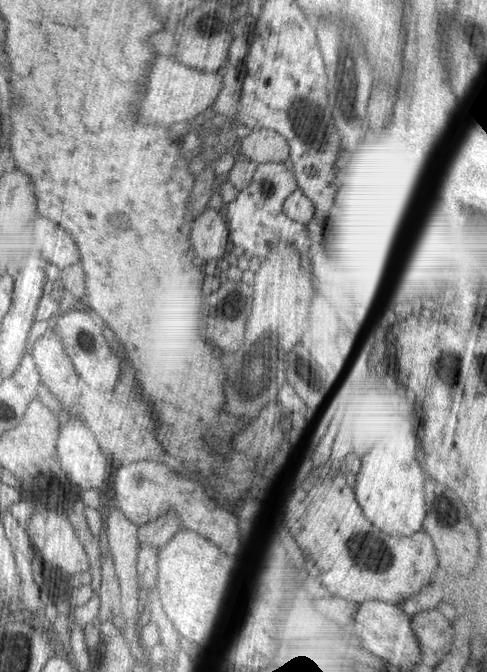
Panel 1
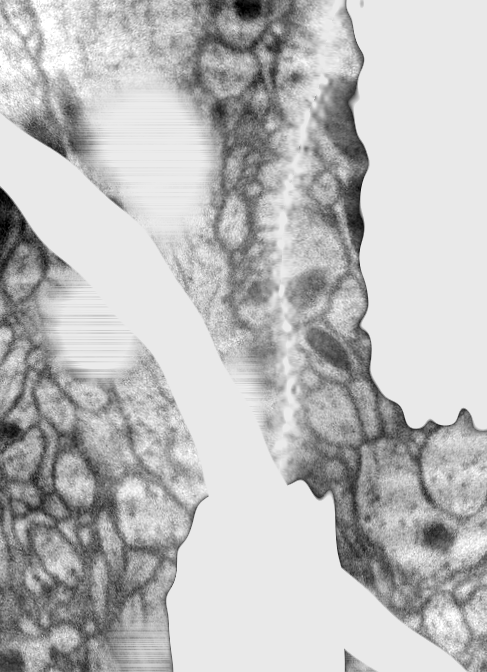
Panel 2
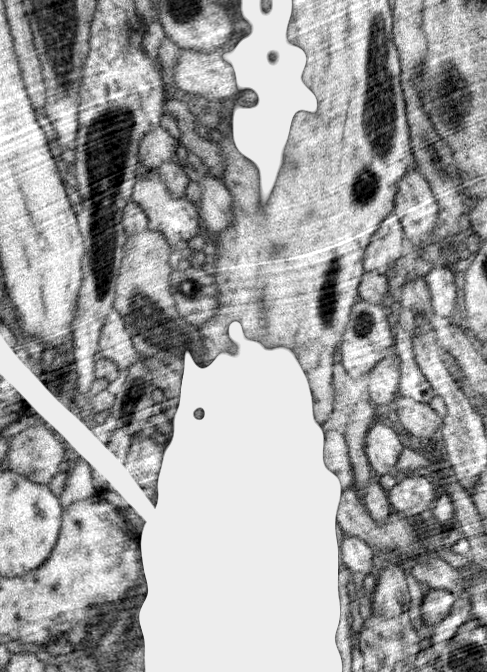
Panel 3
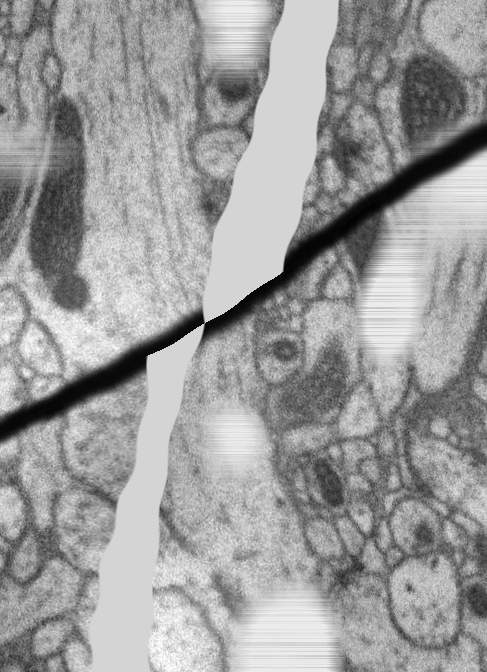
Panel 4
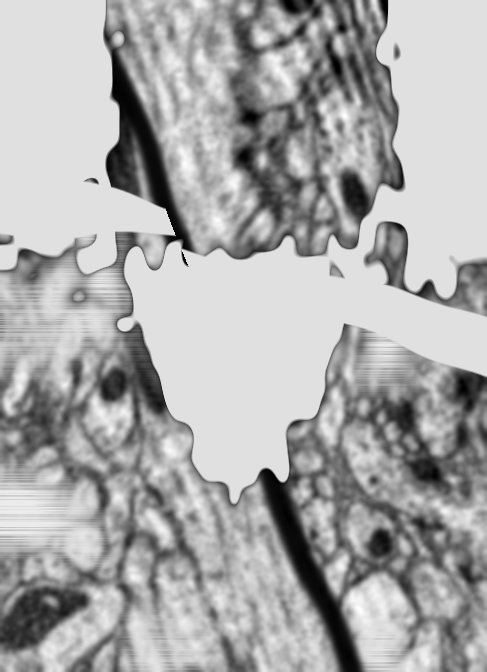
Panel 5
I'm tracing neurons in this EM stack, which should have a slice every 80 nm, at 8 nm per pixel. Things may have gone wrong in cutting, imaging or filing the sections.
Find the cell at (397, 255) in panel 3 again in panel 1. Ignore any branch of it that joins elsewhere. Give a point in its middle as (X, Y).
(57, 245)

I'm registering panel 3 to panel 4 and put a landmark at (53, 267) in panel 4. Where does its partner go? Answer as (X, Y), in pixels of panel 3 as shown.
(381, 158)

